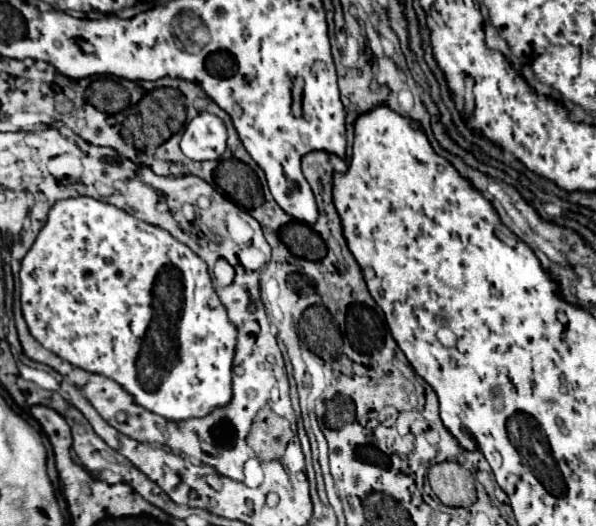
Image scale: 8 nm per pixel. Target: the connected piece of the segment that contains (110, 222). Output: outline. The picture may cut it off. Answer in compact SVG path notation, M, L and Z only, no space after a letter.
M93 197L61 199L51 207L51 211L47 215L47 223L41 227L33 247L27 251L27 255L23 259L23 267L19 271L19 279L21 279L23 317L27 321L31 335L45 349L49 349L51 353L69 361L71 365L117 381L133 397L133 403L145 407L147 411L161 415L163 419L173 421L173 423L181 423L181 421L195 419L195 417L205 417L205 415L213 413L215 409L227 407L231 403L231 397L233 397L231 373L233 373L233 357L235 357L235 347L237 347L237 327L229 321L227 309L221 303L221 299L211 283L207 263L199 255L195 255L185 243L177 241L171 233L167 233L165 229L145 223L115 205L97 201Z

